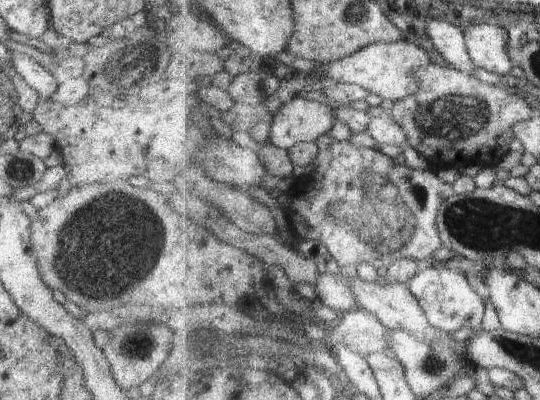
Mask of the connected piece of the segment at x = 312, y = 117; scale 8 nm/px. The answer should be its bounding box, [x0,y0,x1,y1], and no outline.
[269,96,338,151]

